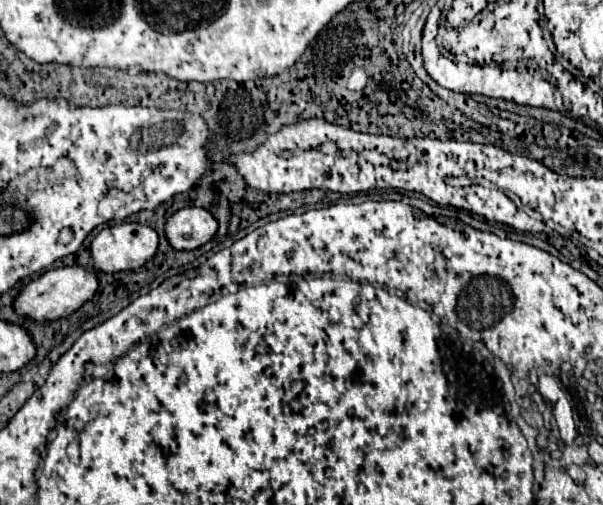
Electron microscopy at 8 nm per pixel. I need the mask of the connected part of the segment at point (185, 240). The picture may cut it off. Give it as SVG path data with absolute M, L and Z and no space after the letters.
M184 207L176 211L164 227L170 247L178 251L198 249L208 243L218 229L216 219L202 207Z

